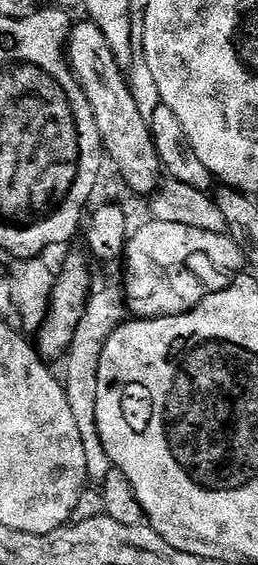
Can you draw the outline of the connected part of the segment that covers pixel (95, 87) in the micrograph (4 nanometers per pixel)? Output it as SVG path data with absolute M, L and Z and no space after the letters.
M91 20L77 21L68 37L66 57L68 67L82 88L90 108L94 112L94 124L98 126L103 153L116 165L120 178L136 194L151 196L161 189L162 167L154 148L148 121L142 118L134 104L131 88L121 66L106 44L106 36Z

